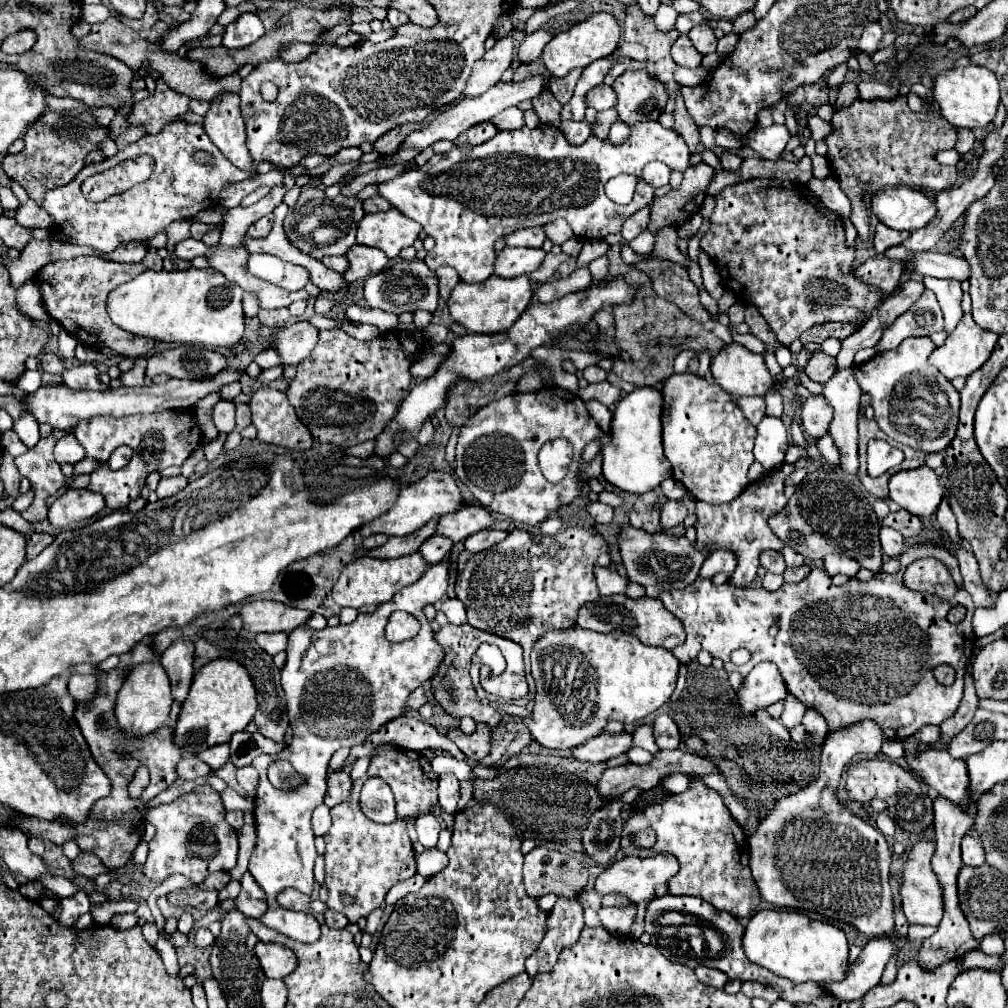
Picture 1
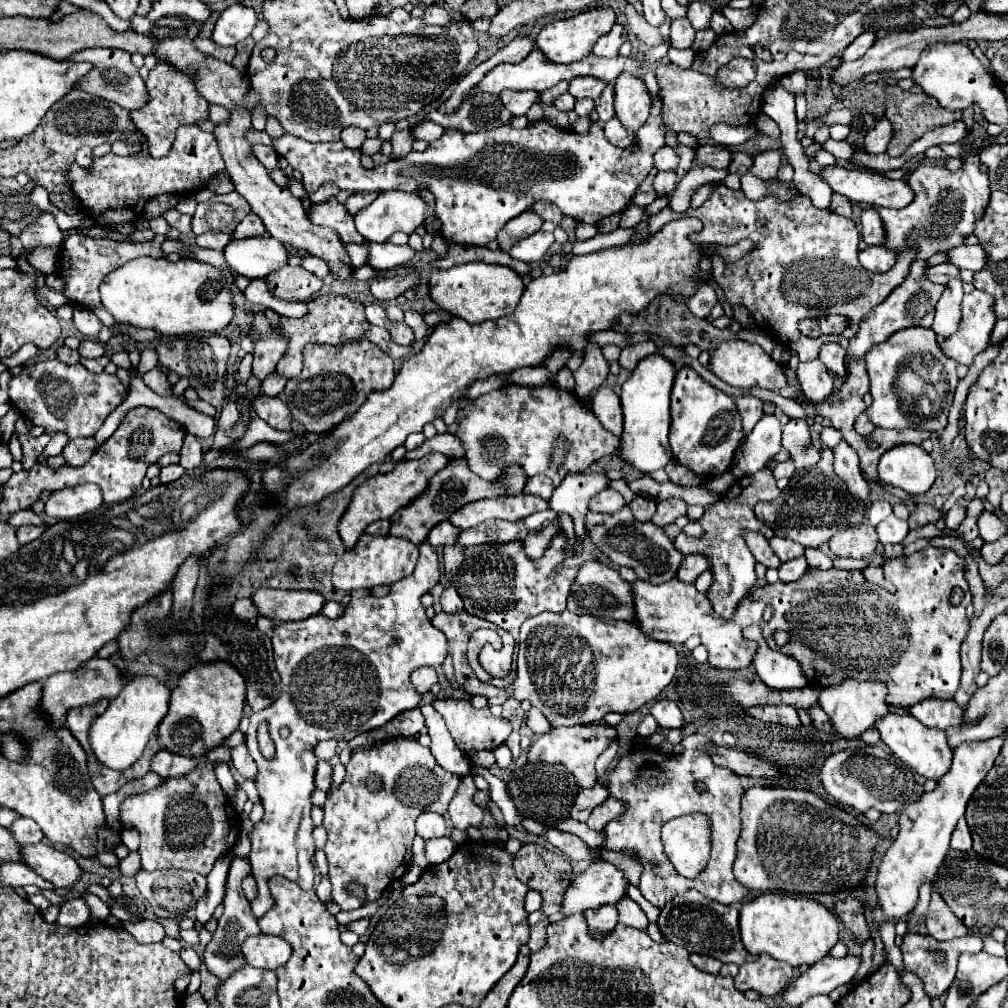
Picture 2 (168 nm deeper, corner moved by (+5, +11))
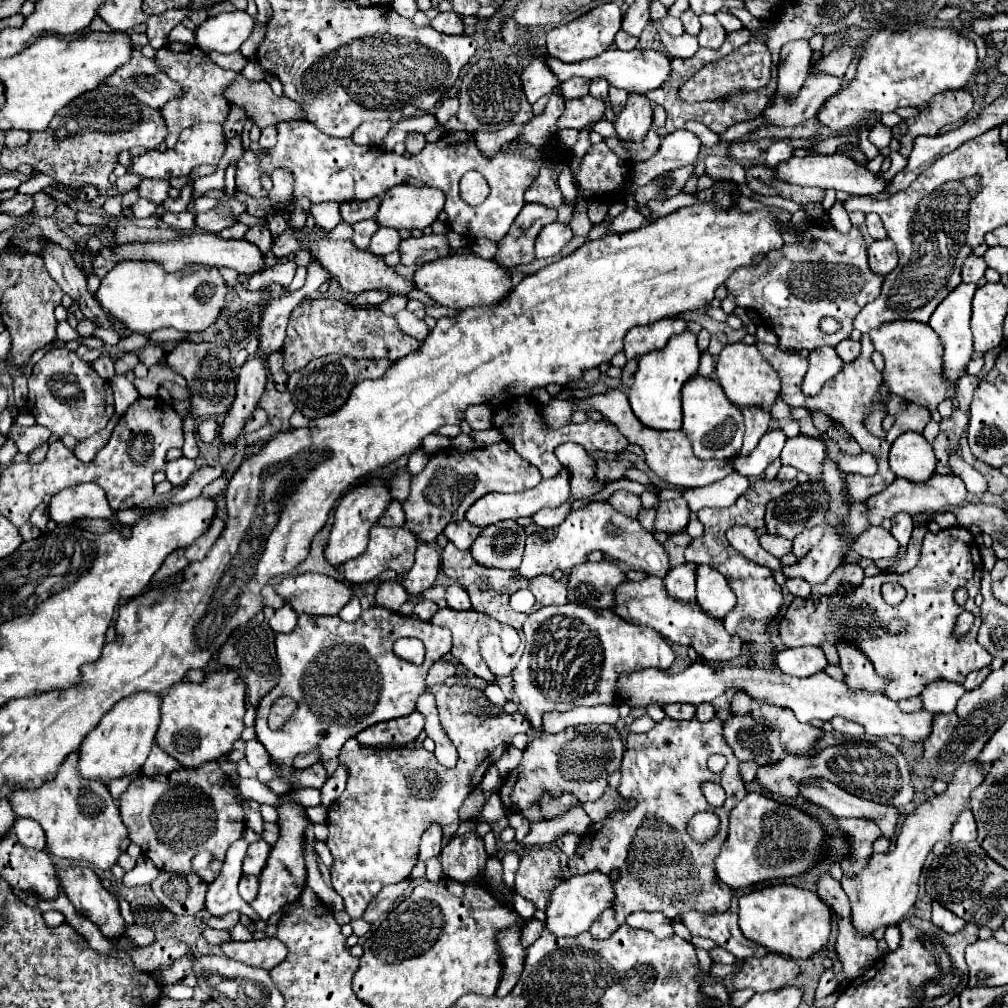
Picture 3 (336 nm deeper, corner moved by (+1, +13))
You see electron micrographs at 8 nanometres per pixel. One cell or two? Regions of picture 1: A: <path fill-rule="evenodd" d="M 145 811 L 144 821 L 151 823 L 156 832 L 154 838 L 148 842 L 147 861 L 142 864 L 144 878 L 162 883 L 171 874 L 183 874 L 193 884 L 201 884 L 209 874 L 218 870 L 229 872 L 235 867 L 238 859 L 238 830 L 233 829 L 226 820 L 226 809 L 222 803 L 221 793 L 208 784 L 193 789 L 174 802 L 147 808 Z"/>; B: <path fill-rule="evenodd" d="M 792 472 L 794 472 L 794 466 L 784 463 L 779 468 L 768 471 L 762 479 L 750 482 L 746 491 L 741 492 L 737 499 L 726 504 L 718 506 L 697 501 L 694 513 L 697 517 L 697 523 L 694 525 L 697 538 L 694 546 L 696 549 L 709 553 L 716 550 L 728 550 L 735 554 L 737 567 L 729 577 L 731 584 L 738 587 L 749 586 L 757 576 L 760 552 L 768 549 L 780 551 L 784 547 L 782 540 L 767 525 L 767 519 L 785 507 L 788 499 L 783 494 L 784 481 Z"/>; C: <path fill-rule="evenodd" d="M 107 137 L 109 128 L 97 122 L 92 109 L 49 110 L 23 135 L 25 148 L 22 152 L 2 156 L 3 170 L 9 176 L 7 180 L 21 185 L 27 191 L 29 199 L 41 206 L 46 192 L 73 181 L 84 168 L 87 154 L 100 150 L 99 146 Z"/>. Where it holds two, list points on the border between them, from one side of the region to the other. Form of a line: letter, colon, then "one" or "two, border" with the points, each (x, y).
A: one
B: one
C: one

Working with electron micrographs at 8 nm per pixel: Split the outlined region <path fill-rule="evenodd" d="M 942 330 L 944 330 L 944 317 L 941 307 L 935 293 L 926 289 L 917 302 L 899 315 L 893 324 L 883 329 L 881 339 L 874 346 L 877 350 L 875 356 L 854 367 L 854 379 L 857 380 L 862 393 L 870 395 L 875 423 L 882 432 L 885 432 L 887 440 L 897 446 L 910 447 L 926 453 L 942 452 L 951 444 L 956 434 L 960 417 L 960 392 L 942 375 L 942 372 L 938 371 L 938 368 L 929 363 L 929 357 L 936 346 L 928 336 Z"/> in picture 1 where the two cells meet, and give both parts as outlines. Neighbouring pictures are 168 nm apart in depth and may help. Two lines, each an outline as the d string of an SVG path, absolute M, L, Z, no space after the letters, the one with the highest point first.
M926 289L921 298L907 311L899 315L895 322L883 329L881 339L874 349L877 353L897 348L909 337L928 337L944 330L944 317L937 297L932 290Z
M909 337L897 348L876 353L867 362L854 367L854 379L857 380L862 393L870 395L875 423L885 432L887 440L897 446L910 447L926 453L946 450L956 434L960 417L960 392L938 368L929 363L929 357L935 349L935 344L928 337Z

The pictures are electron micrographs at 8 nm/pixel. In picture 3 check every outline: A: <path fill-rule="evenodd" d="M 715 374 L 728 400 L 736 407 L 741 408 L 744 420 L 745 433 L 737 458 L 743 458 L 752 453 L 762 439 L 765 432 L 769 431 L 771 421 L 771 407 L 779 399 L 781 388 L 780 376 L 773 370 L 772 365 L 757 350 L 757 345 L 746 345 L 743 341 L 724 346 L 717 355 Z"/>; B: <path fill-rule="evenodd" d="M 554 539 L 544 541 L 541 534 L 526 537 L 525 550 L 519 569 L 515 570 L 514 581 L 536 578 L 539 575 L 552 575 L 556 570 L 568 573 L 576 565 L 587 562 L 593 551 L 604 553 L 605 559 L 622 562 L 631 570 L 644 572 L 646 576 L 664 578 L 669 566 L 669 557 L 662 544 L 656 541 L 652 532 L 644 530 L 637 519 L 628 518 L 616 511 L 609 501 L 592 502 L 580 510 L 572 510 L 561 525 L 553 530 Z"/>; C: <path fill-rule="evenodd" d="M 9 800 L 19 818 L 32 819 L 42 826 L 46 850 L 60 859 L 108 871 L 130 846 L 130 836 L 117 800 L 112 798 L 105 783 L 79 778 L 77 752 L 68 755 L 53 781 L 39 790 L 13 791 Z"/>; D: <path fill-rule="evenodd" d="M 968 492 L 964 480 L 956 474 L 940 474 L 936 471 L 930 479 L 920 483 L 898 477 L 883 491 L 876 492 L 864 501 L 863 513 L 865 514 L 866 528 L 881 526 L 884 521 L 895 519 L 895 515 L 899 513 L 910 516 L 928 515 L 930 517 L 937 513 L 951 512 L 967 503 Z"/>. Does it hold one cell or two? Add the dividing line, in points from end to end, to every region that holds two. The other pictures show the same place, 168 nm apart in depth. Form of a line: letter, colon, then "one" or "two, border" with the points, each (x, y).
A: two, border (741, 408), (753, 406), (768, 412)
B: one
C: one
D: one

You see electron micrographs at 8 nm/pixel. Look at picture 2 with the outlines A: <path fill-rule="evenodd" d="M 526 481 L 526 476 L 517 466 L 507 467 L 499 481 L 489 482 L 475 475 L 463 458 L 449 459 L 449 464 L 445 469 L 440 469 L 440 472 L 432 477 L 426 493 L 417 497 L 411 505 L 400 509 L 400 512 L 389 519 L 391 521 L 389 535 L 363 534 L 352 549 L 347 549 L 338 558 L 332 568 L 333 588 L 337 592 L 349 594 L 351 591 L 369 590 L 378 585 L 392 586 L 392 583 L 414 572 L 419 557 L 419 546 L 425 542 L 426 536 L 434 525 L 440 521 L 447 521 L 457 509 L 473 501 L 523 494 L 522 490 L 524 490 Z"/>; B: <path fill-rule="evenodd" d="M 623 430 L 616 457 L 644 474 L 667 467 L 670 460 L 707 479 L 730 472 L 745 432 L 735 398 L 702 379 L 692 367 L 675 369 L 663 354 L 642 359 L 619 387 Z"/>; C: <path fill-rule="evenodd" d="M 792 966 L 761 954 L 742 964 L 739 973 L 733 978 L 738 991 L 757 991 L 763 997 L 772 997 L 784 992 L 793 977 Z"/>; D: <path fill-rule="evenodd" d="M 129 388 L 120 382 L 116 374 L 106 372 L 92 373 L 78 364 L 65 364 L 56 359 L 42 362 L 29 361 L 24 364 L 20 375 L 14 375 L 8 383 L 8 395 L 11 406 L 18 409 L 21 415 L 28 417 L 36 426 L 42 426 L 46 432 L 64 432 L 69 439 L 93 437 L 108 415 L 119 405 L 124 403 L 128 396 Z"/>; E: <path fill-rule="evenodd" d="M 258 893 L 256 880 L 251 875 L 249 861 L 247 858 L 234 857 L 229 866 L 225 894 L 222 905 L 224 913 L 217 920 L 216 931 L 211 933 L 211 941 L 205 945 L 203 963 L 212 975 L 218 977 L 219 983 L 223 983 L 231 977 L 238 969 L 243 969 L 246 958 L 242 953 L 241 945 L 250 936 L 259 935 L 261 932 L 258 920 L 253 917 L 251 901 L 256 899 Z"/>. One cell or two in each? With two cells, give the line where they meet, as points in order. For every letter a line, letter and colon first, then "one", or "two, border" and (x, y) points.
A: two, border (389, 535), (407, 538), (418, 546)
B: two, border (677, 371), (674, 374), (670, 389), (669, 403), (668, 444), (673, 459)
C: one
D: one
E: two, border (250, 874), (248, 873), (240, 884), (243, 895), (250, 902)

